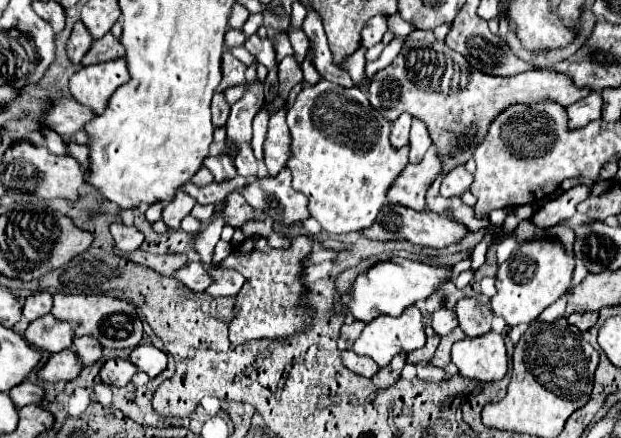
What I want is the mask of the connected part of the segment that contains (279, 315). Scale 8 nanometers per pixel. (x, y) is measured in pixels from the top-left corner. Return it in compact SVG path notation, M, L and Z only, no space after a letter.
M307 236L291 238L289 250L275 250L267 246L265 238L247 238L217 266L233 268L245 276L245 284L237 294L235 320L229 324L229 342L245 344L257 338L285 338L311 322L311 310L305 308L305 288L299 280L303 258L311 252L315 242Z

